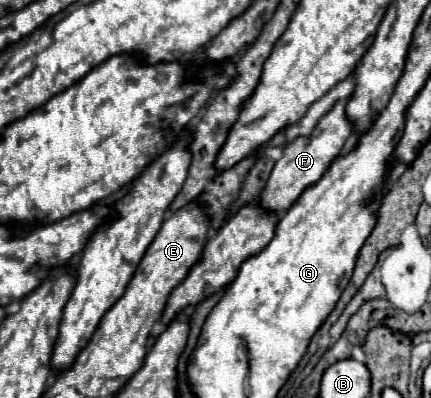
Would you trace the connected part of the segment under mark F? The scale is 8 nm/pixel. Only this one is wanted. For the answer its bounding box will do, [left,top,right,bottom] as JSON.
[260,100,354,212]

